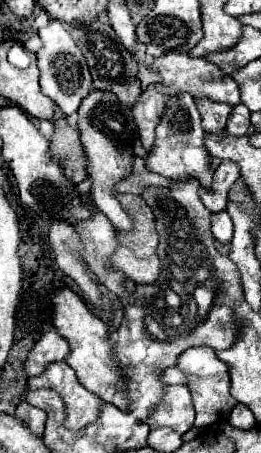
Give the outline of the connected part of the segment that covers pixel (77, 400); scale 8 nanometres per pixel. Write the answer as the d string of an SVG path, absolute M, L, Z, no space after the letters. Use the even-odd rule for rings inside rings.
M50 362L40 376L28 378L26 386L30 390L50 388L60 394L66 406L64 426L68 430L80 430L80 426L92 422L98 416L102 400L78 382L78 376L66 362Z

